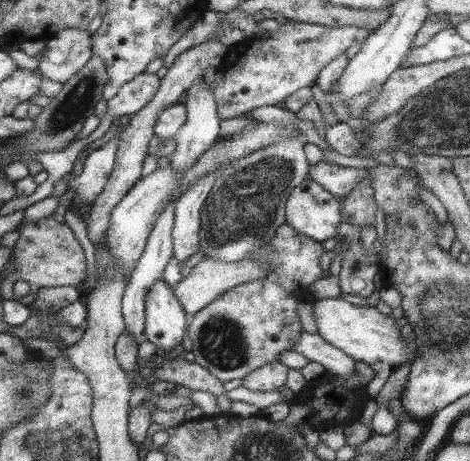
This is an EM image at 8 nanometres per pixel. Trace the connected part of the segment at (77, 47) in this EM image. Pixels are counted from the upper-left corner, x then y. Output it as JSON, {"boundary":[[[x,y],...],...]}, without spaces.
{"boundary":[[[65,29],[45,42],[44,51],[38,60],[38,70],[47,79],[62,84],[73,78],[94,55],[94,37],[86,29]]]}

